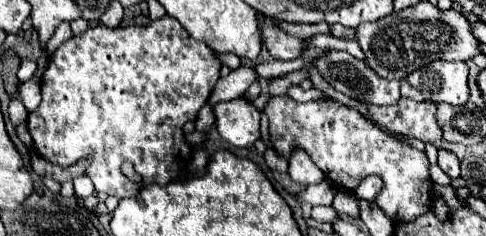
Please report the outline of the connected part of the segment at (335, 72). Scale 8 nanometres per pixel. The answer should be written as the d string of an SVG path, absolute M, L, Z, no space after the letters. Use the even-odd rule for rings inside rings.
M329 51L325 57L317 59L315 69L323 75L323 79L327 83L333 85L335 91L359 101L359 103L371 103L371 105L395 105L401 99L399 93L399 81L387 81L381 79L373 69L369 69L363 61L355 59L353 55L345 53L345 51Z

